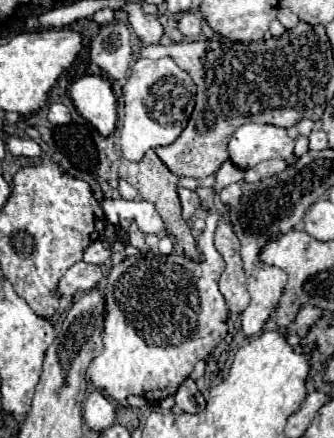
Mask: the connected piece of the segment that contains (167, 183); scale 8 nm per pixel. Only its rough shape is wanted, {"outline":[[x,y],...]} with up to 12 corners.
{"outline":[[148,151],[148,169],[122,161],[118,175],[154,203],[188,259],[200,251],[180,215],[178,177]]}

